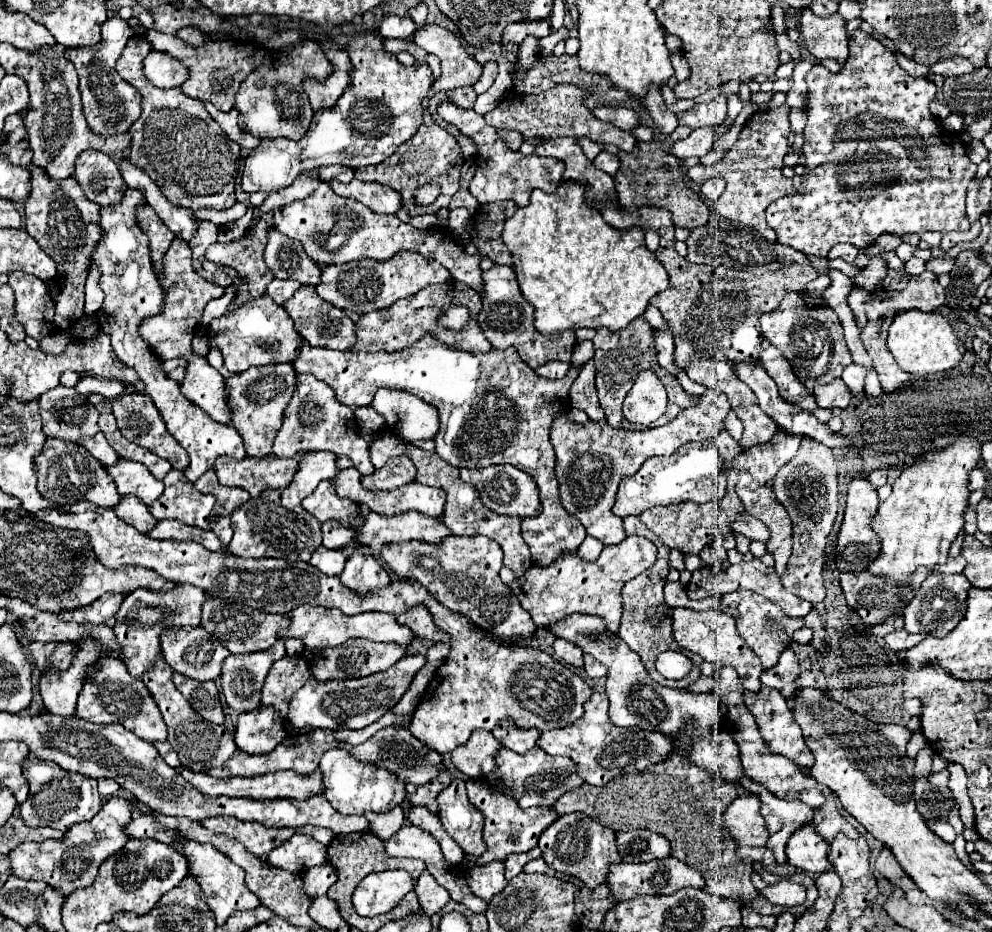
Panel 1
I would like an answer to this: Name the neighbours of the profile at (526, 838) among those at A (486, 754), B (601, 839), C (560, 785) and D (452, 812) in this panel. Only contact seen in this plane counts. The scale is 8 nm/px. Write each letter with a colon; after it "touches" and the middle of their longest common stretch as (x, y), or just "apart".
A: touches (478, 778)
B: touches (545, 828)
C: touches (514, 799)
D: touches (483, 822)

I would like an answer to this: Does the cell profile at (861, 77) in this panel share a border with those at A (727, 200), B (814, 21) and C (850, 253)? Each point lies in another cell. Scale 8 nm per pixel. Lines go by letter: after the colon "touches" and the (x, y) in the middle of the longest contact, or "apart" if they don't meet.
A: touches (767, 208)
B: touches (848, 53)
C: touches (843, 242)

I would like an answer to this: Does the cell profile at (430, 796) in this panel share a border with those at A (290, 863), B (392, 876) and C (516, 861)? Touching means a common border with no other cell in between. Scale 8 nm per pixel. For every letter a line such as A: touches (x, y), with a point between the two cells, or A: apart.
A: apart
B: apart
C: apart

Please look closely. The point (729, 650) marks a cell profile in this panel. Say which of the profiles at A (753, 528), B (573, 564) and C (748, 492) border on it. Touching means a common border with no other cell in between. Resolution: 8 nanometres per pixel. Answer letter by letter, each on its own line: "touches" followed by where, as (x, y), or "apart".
A: apart
B: apart
C: apart

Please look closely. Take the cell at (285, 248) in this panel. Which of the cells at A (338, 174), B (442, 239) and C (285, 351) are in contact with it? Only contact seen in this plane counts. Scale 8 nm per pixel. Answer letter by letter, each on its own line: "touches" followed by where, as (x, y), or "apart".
A: apart
B: touches (297, 241)
C: apart

